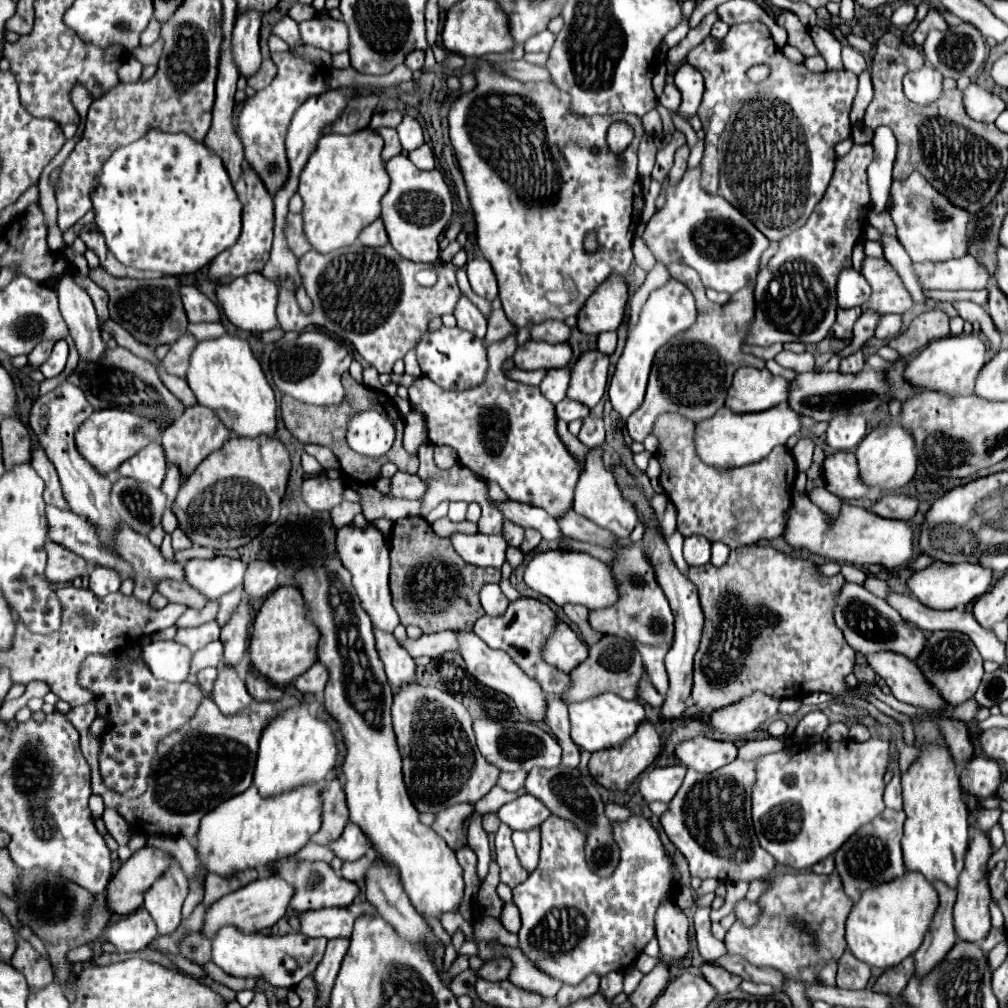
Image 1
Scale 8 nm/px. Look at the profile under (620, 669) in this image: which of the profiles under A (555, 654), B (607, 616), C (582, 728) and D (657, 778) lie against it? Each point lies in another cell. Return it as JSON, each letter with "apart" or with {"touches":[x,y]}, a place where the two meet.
{"A":{"touches":[581,662]},"B":{"touches":[634,645]},"C":{"touches":[603,693]},"D":"apart"}

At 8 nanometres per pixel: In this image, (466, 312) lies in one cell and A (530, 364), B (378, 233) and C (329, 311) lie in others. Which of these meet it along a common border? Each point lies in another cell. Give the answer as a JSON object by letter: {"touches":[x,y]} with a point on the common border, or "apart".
{"A":"apart","B":"apart","C":{"touches":[456,302]}}

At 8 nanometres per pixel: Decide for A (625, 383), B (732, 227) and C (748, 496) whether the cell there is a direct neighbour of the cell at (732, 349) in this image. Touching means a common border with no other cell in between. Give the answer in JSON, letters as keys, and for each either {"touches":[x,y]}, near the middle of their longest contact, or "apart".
{"A":{"touches":[668,342]},"B":{"touches":[691,268]},"C":{"touches":[675,412]}}

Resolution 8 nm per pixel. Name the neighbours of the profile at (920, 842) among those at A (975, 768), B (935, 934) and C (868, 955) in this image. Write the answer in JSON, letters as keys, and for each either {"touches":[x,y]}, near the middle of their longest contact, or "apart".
{"A":{"touches":[960,782]},"B":{"touches":[944,883]},"C":{"touches":[920,874]}}

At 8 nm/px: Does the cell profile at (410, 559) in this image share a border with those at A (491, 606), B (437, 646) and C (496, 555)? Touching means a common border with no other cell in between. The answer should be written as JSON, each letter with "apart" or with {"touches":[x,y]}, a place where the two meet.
{"A":{"touches":[479,594]},"B":{"touches":[441,631]},"C":{"touches":[468,562]}}

